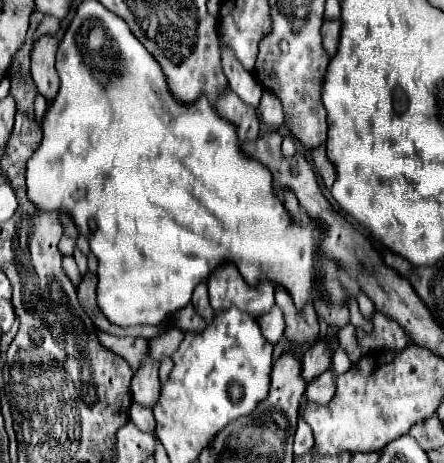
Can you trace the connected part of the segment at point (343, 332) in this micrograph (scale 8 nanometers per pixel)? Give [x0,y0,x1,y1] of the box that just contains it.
[337,323,363,363]

